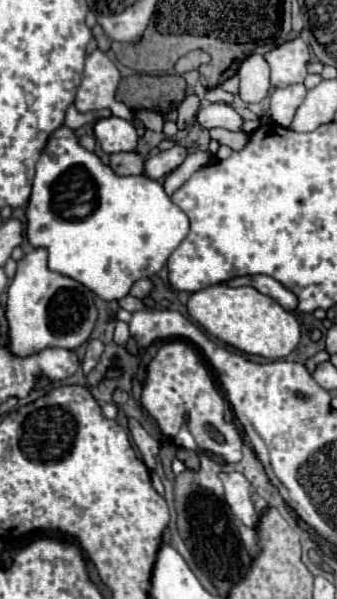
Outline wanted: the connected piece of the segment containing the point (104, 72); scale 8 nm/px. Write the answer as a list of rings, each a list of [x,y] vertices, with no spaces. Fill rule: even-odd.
[[[94,49],[86,59],[82,83],[78,87],[76,101],[74,101],[76,109],[80,113],[110,109],[116,117],[128,121],[134,119],[132,111],[124,103],[114,99],[118,81],[120,81],[120,71],[112,63],[112,59],[104,51]]]

